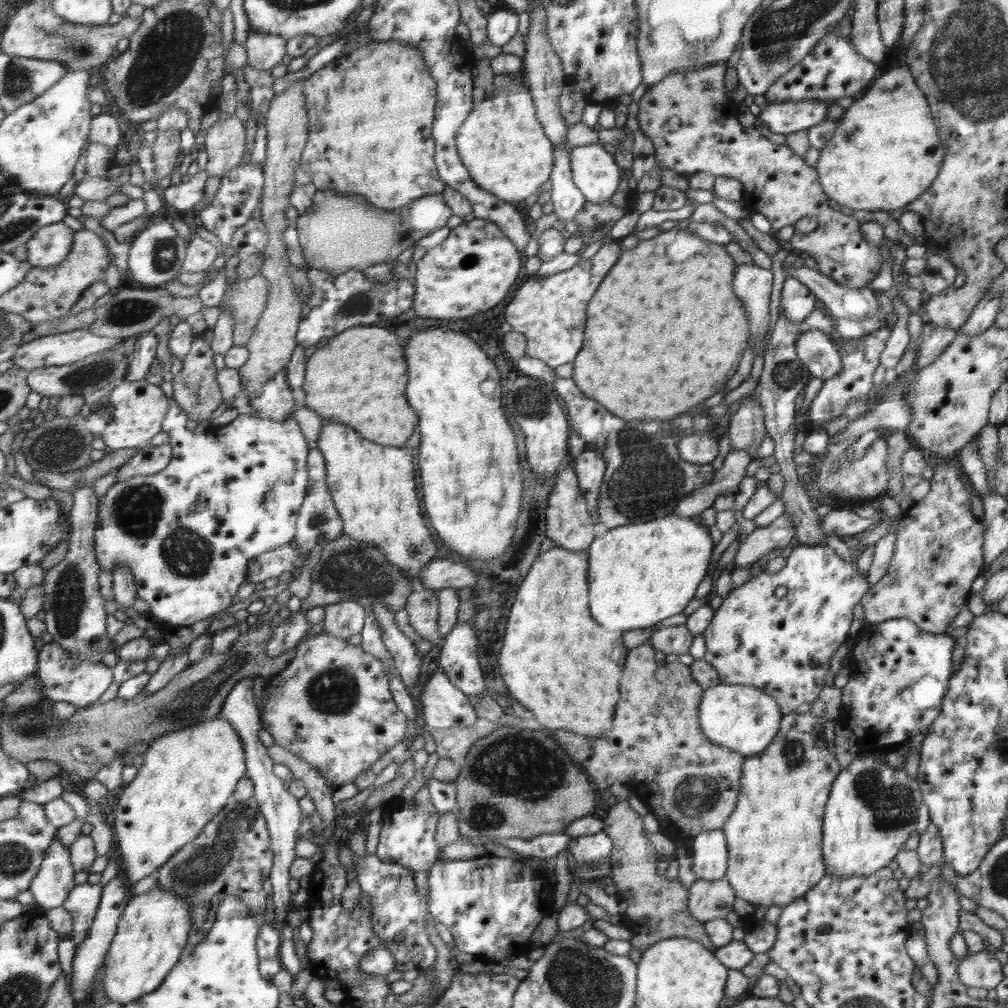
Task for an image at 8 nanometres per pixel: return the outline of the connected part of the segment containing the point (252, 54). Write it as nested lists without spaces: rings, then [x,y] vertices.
[[[251,30],[247,36],[248,65],[255,70],[271,72],[287,54],[287,38]]]

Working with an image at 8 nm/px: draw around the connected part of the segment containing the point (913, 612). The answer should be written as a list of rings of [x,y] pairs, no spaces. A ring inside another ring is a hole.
[[[952,458],[946,461],[932,460],[932,464],[930,491],[903,513],[886,574],[859,602],[864,609],[864,619],[869,625],[893,618],[908,618],[929,633],[940,634],[949,631],[952,628],[951,621],[963,612],[962,608],[968,600],[974,578],[978,578],[982,566],[986,563],[984,546],[987,526],[974,522],[972,518],[970,512],[972,494],[968,492],[968,486],[960,476],[961,468],[958,462]]]

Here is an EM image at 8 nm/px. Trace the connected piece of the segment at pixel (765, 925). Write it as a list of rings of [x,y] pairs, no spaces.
[[[742,916],[742,930],[744,930],[744,944],[753,954],[766,953],[778,940],[779,929],[776,924],[762,919],[746,919]]]

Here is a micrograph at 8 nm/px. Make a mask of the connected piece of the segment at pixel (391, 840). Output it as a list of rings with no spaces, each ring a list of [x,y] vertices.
[[[422,787],[411,799],[403,801],[398,810],[392,810],[386,822],[382,822],[376,856],[384,862],[401,864],[414,871],[432,869],[442,853],[442,848],[435,839],[439,818],[438,810],[430,801],[428,788]]]

